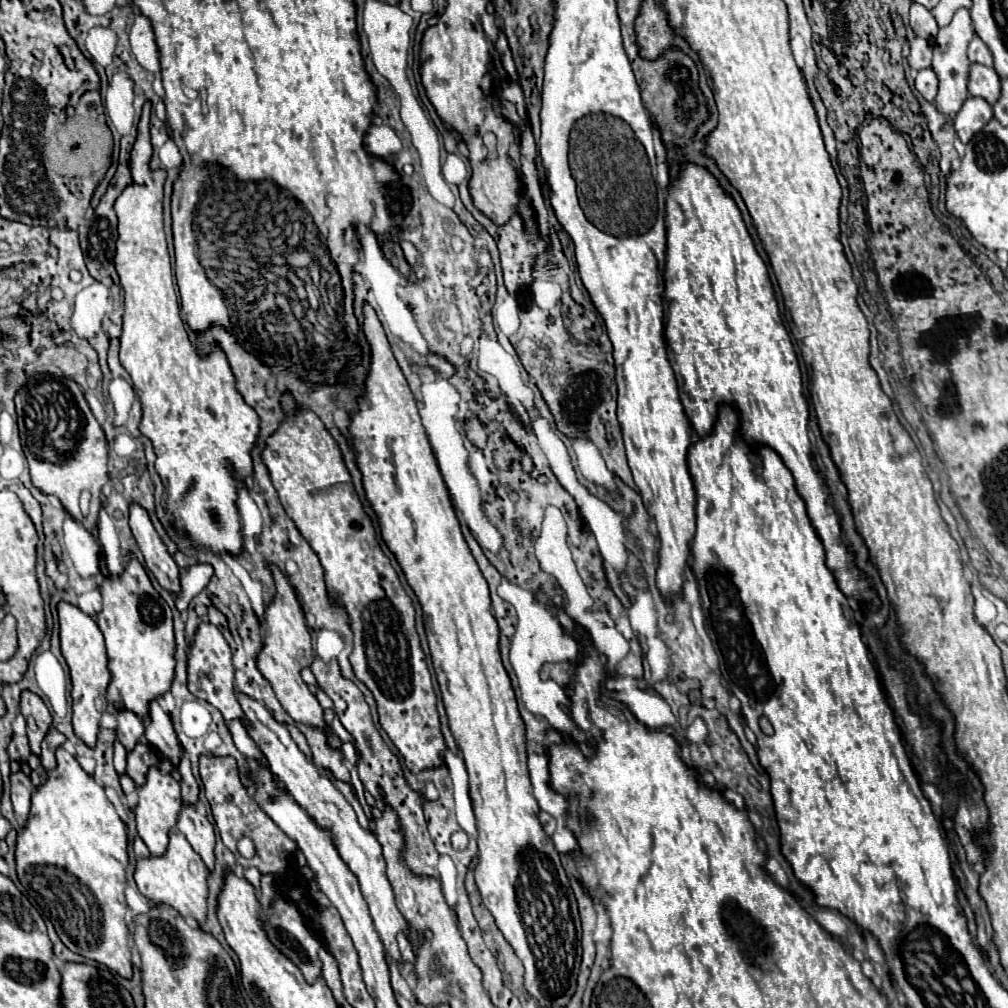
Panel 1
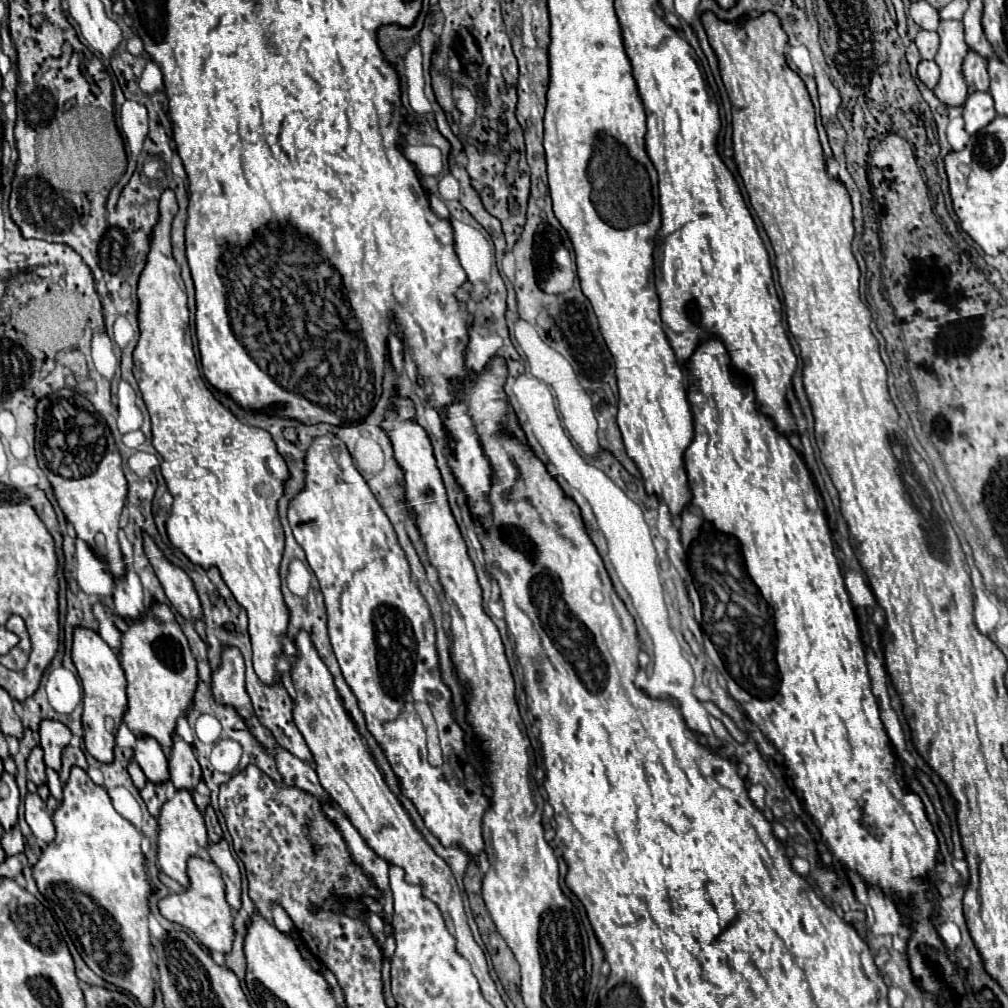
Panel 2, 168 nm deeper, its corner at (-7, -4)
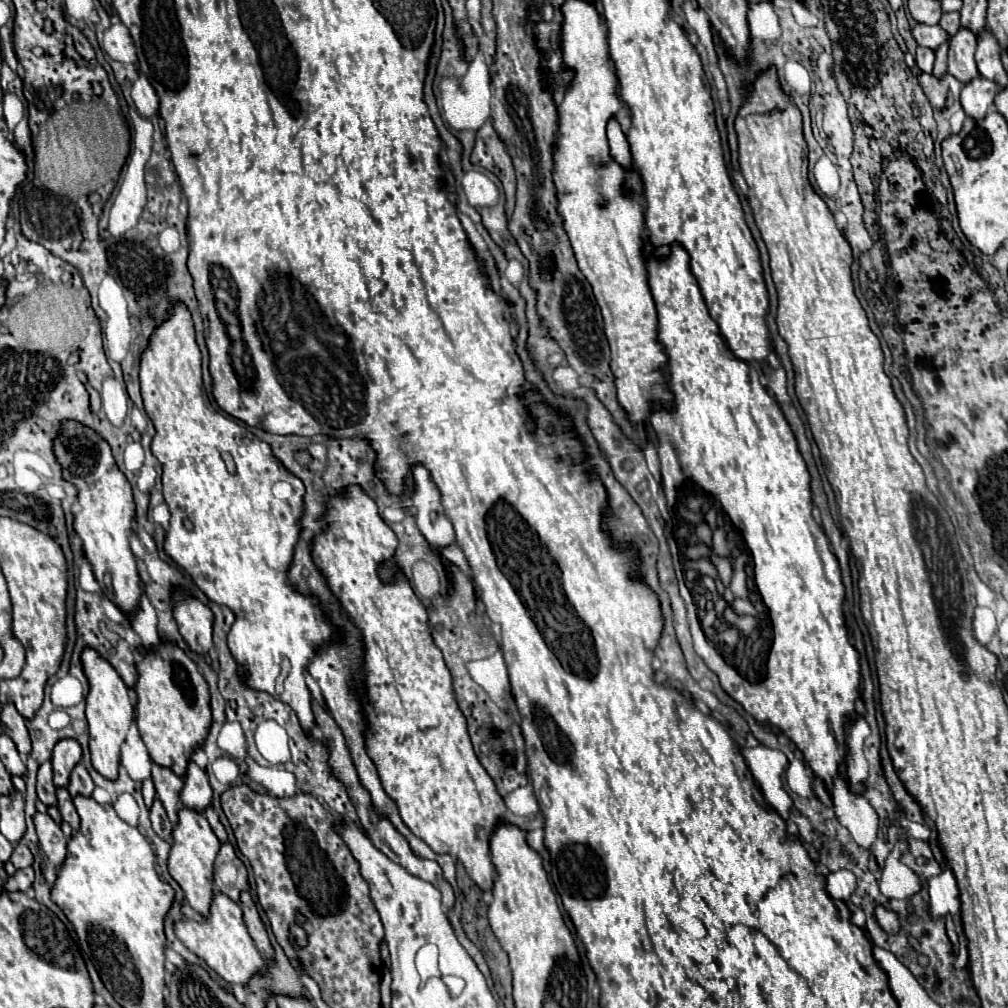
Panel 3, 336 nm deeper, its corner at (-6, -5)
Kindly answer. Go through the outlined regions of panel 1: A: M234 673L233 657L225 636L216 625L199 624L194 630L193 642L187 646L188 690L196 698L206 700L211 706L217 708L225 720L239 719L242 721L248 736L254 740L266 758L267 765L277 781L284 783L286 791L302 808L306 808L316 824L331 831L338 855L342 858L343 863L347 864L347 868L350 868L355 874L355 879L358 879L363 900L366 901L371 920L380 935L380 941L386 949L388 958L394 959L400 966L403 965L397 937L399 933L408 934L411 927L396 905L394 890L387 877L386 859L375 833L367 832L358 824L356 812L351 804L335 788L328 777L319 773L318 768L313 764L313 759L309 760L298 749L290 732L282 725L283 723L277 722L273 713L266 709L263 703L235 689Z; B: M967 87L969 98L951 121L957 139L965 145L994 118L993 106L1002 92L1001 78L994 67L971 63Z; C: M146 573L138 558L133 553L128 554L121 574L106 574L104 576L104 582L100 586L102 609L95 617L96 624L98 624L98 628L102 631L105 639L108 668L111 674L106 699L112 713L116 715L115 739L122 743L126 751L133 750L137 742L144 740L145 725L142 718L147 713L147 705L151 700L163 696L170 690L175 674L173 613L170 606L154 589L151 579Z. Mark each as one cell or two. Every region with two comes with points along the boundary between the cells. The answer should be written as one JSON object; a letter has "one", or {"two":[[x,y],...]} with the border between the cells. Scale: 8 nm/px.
{"A":{"two":[[236,690],[234,694],[241,708],[240,719]]},"B":{"two":[[969,95],[981,97],[992,107]]},"C":{"two":[[110,706],[125,707],[142,717]]}}

